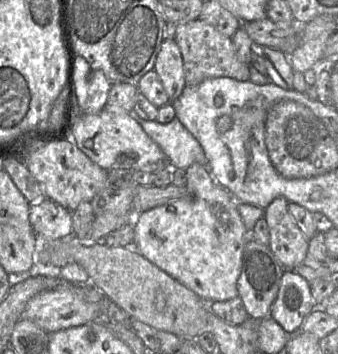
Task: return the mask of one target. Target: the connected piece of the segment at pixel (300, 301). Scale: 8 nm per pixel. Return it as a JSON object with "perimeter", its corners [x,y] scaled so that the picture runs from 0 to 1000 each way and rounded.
{"perimeter":[[[840,763],[799,893],[855,946],[891,932],[902,898],[938,870],[917,799],[864,763]]]}

